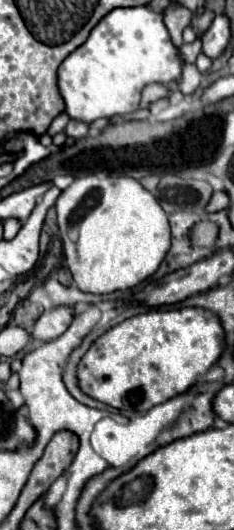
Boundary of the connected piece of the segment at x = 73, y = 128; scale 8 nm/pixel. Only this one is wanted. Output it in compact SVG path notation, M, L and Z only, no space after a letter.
M69 121L65 128L67 137L80 139L87 136L90 125L81 123L81 121Z

